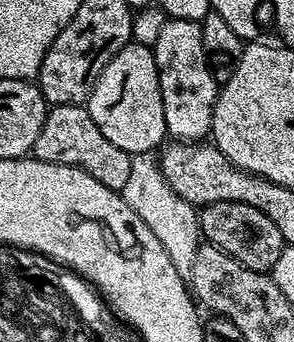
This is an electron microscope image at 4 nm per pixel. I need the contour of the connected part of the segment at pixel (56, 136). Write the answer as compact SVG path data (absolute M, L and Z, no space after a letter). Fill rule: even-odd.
M56 104L48 111L45 122L41 126L41 134L37 134L33 156L34 159L43 160L46 164L64 164L70 168L85 170L90 176L97 178L101 186L122 193L125 182L129 179L132 153L121 150L121 146L113 146L113 142L109 142L109 138L105 138L105 134L97 130L97 122L93 122L93 118L88 114L84 105Z

